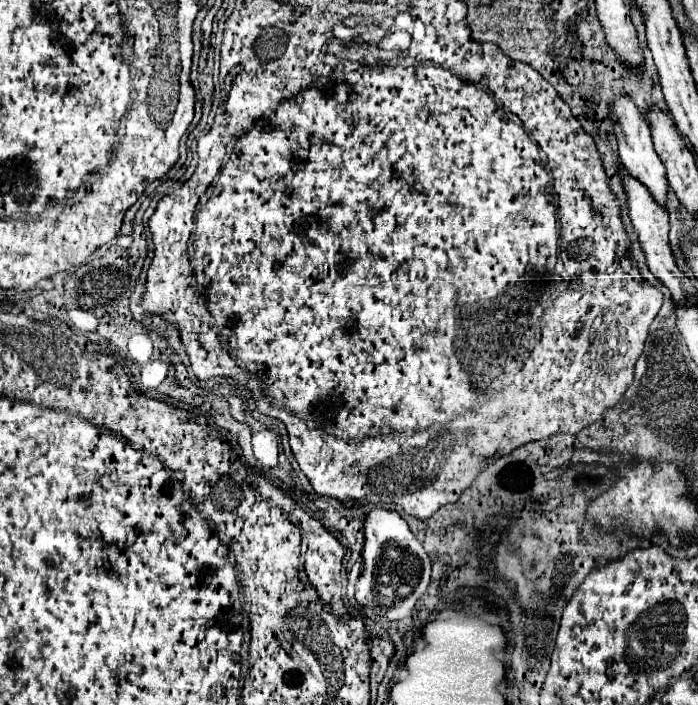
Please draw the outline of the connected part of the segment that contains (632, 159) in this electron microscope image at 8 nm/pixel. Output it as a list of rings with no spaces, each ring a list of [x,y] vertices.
[[[620,96],[614,102],[614,116],[616,116],[616,136],[620,142],[620,158],[624,168],[628,170],[628,174],[632,174],[632,178],[636,178],[640,184],[644,184],[648,188],[648,192],[652,194],[652,198],[656,198],[656,202],[666,208],[666,194],[668,194],[668,180],[666,180],[666,168],[662,164],[662,160],[658,158],[658,154],[654,152],[652,146],[652,138],[648,132],[648,124],[642,118],[642,114],[638,112],[638,108],[634,106],[632,98],[628,96]]]

